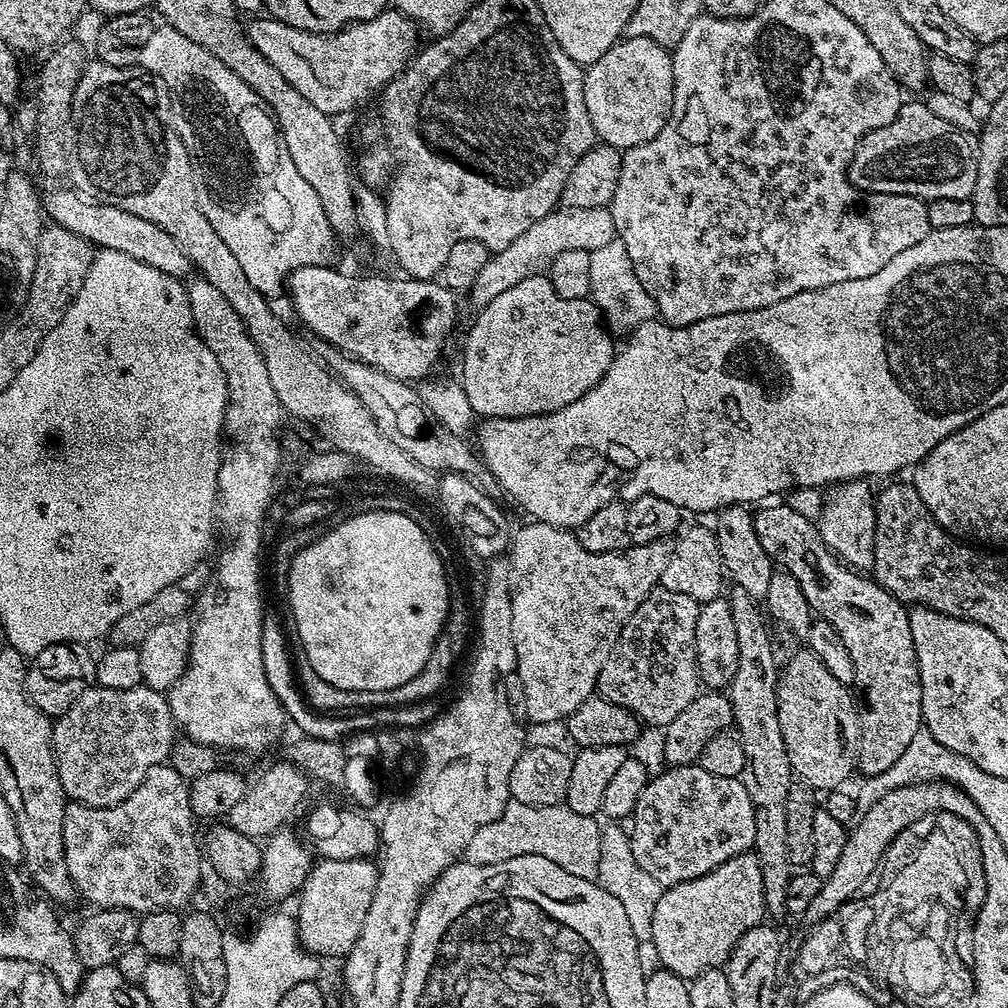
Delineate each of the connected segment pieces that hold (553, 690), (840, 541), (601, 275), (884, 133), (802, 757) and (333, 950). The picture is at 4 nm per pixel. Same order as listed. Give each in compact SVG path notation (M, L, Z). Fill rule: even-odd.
M539 522L527 523L517 532L515 529L510 540L512 560L507 561L516 651L514 672L520 675L520 684L524 687L523 715L528 715L536 724L552 724L555 720L567 721L568 716L596 692L602 662L608 660L622 626L659 585L662 570L666 570L670 544L663 539L632 544L620 552L591 552L582 546L575 531Z
M867 479L841 480L824 492L824 510L820 515L818 527L820 537L829 552L849 568L871 569L874 562L874 534L876 533L876 496Z
M621 240L606 242L598 250L590 252L590 299L597 308L607 327L613 333L630 334L638 326L657 319L656 303L638 282L634 274L634 262L626 254L626 245Z
M901 103L894 122L868 132L854 150L848 181L859 192L917 196L922 201L971 197L978 178L978 148L967 132L938 118L927 103Z
M803 650L803 651L804 652L794 653L793 656L789 658L788 665L786 665L785 668L783 665L782 671L779 673L779 676L776 682L776 697L778 698L778 726L782 726L782 742L786 742L786 754L790 758L790 766L792 767L793 773L795 773L795 775L799 777L799 779L805 780L809 786L817 790L836 790L836 789L839 789L841 786L847 785L844 783L846 783L847 780L851 778L852 771L855 773L858 768L858 765L856 762L856 759L858 758L858 754L860 753L860 713L858 711L858 704L857 704L857 701L854 699L854 696L853 696L854 701L852 701L852 696L850 693L848 693L848 692L851 692L849 685L843 684L842 682L838 682L838 678L834 678L834 674L830 674L830 670L826 670L826 666L824 665L824 663L821 662L821 660L817 656L815 656L812 651L810 650Z
M371 859L326 860L313 863L299 890L300 905L294 911L300 944L313 956L343 958L358 942L362 921L376 885L377 865Z

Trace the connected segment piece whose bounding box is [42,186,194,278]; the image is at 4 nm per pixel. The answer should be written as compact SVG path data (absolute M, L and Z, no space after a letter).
M75 187L56 188L43 201L42 207L47 219L52 224L62 226L82 238L92 241L97 249L118 250L118 254L130 254L130 258L138 258L138 262L146 262L146 266L154 266L154 270L162 270L162 274L170 274L177 278L188 278L193 275L194 265L190 258L162 230L162 226L154 226L154 222L146 222L146 218L138 218L138 214L130 214L126 210L118 210L118 206L102 204L87 195L81 194Z

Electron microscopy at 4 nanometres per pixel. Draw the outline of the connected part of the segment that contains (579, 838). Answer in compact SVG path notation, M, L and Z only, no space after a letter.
M512 800L502 814L494 818L494 822L488 822L482 830L478 830L478 834L474 834L474 838L470 838L466 860L470 864L497 864L526 854L538 854L542 858L550 858L550 862L558 862L558 866L569 874L596 880L602 843L602 824L598 821L596 816L574 814L574 810L564 804L526 806Z

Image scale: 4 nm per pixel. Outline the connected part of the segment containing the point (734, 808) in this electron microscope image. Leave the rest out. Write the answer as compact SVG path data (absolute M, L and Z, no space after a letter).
M699 763L668 766L649 779L638 794L638 802L630 817L630 835L634 859L647 874L661 886L681 884L699 876L710 874L722 862L749 851L754 845L754 806L746 794L743 779L731 776L722 778L702 770Z

